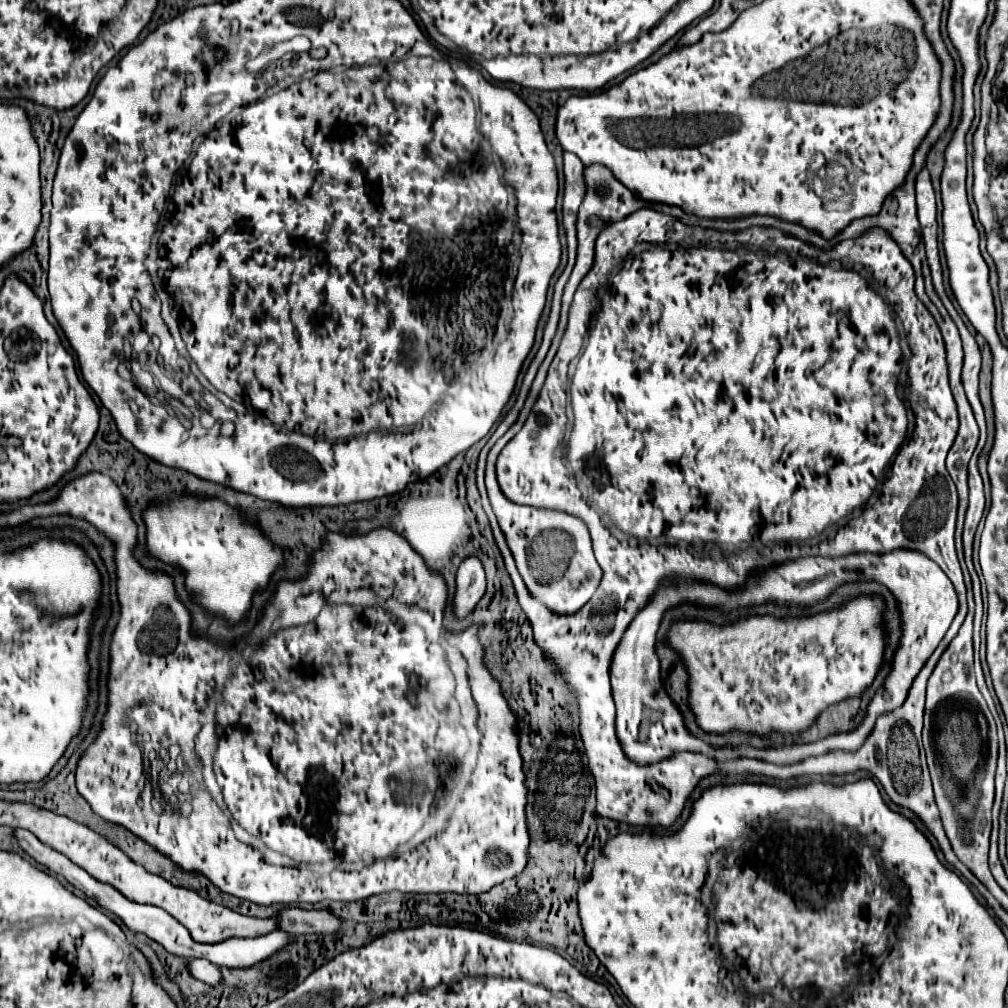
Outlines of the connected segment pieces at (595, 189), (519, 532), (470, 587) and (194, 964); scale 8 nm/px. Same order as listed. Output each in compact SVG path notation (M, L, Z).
M589 165L585 167L585 197L583 197L583 203L579 207L579 215L577 215L577 263L571 271L571 277L565 285L565 291L563 291L563 303L561 303L561 313L565 315L569 305L571 305L571 299L575 295L575 289L579 285L579 281L585 277L585 273L591 269L593 265L593 243L597 239L597 235L601 233L601 229L609 223L615 223L615 221L621 221L623 217L631 215L633 211L641 209L641 207L653 207L651 203L643 203L641 199L637 199L637 195L633 195L625 185L621 185L621 181L617 181L613 177L613 173L609 173L609 169L605 169L605 165Z
M527 401L525 409L522 408L511 429L489 451L487 469L485 469L485 487L487 487L491 507L497 515L499 527L507 539L507 545L513 553L519 575L525 581L529 593L533 593L533 597L541 601L551 613L577 613L585 605L585 593L597 591L597 569L601 569L595 561L595 555L591 549L591 537L585 523L567 513L513 505L503 497L495 479L495 459L499 451L505 447L505 443L511 441L521 429L523 421L529 415L529 407L531 407L531 401Z
M469 557L457 571L457 589L453 597L453 613L457 619L465 619L485 593L485 571L477 557Z
M191 959L191 961L187 961L187 969L189 969L189 973L195 979L205 981L209 985L215 985L215 983L221 981L221 973L219 973L217 965L213 965L213 963L205 961L205 959Z

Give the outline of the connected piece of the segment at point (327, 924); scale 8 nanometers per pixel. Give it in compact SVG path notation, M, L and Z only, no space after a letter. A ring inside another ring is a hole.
M285 907L277 915L277 929L287 931L291 935L305 935L305 933L335 933L343 927L343 921L337 919L329 911L303 911L295 907Z

